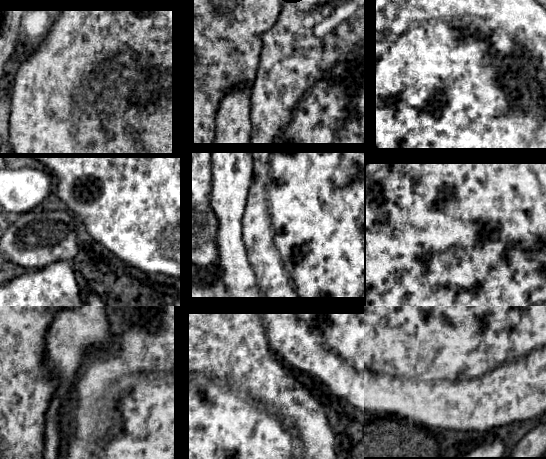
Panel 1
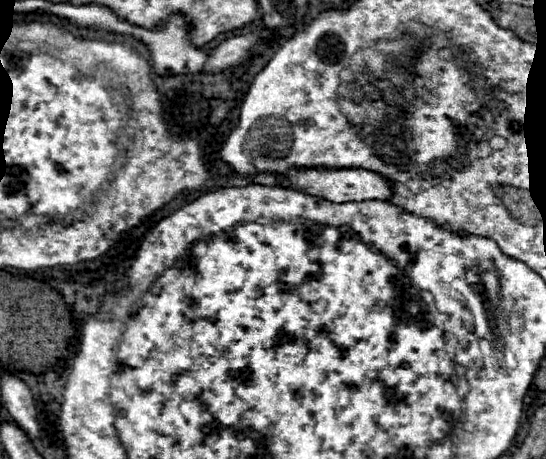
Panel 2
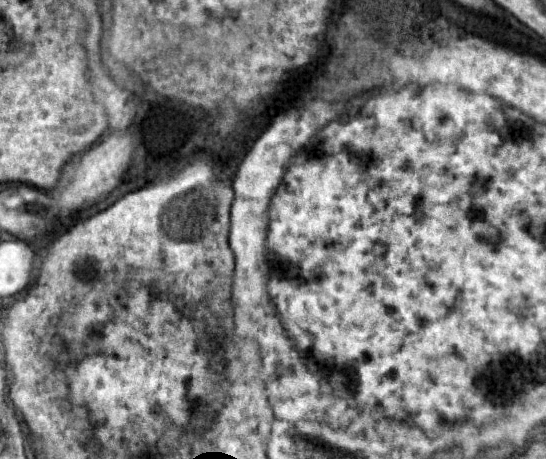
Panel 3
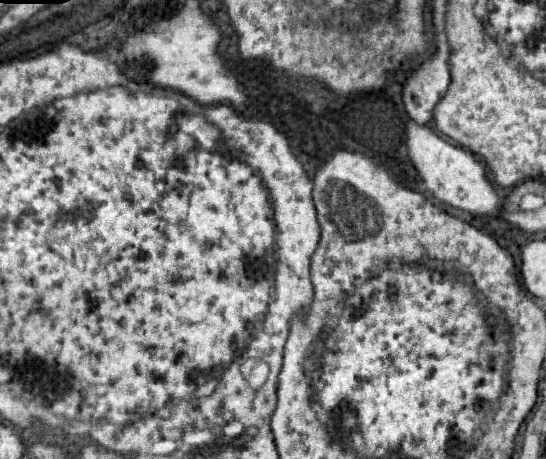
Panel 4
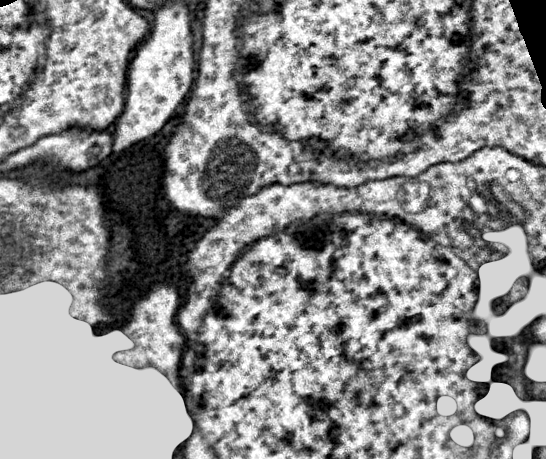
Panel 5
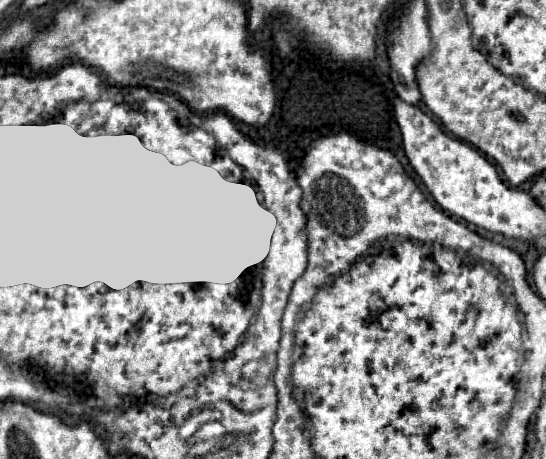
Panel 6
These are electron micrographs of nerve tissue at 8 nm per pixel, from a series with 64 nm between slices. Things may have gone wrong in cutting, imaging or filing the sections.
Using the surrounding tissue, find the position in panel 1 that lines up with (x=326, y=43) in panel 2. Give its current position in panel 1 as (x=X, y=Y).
(x=81, y=193)

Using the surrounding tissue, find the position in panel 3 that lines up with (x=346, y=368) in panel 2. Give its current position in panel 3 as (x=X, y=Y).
(x=403, y=315)

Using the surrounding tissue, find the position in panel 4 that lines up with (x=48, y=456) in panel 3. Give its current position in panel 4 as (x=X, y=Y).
(x=497, y=456)

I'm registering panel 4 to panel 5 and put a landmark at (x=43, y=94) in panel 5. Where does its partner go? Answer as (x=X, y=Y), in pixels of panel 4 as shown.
(x=481, y=62)

